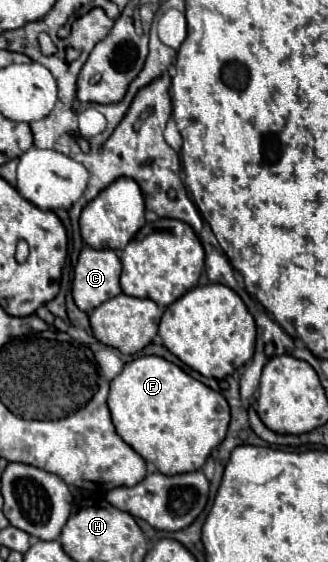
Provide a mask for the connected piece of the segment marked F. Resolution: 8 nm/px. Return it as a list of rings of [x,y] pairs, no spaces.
[[[141,356],[125,364],[121,374],[111,382],[109,392],[109,410],[117,434],[147,462],[155,464],[161,474],[183,474],[199,470],[211,452],[223,442],[229,426],[229,404],[227,400],[201,384],[199,380],[185,374],[179,366],[167,362],[159,356]]]

